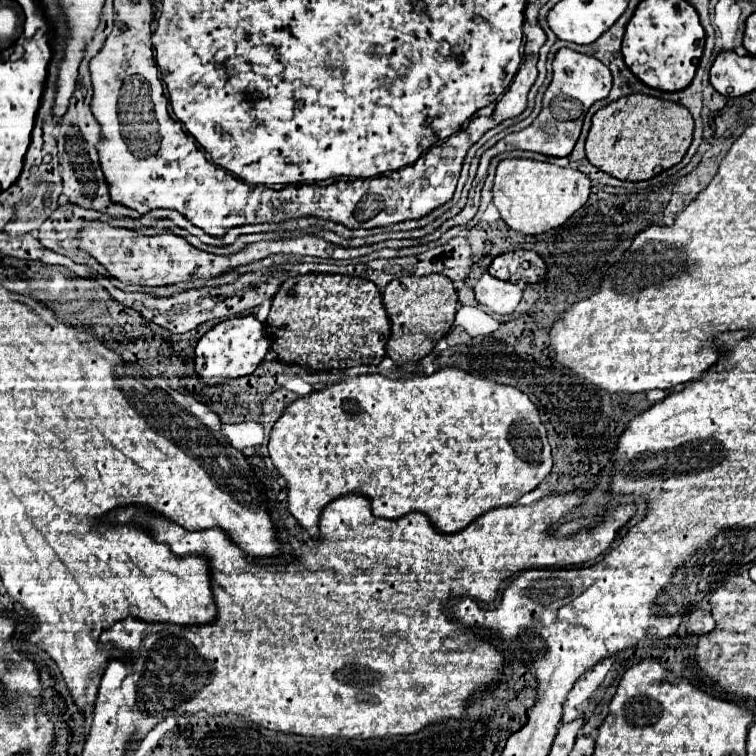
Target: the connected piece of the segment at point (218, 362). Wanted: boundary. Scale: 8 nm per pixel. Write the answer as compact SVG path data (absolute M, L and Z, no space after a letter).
M239 316L213 326L195 348L195 372L207 386L219 386L231 378L249 376L265 358L271 346L267 328L255 316Z

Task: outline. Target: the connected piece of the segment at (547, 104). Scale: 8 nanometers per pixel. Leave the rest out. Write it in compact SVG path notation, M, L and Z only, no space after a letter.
M561 48L555 56L555 62L553 62L553 80L545 92L545 98L543 98L543 110L541 114L537 116L537 120L521 130L521 132L513 132L513 134L507 134L503 140L499 140L493 148L489 148L483 158L481 158L481 164L479 164L479 172L475 176L475 194L469 196L469 202L467 206L451 220L447 220L441 228L437 228L433 234L425 236L423 240L419 240L419 244L427 244L427 242L433 242L437 238L441 238L443 232L447 232L449 228L453 226L459 226L459 224L467 224L475 214L477 214L477 208L479 208L479 196L481 196L481 188L483 188L483 182L485 182L485 176L487 176L487 164L493 156L501 154L503 150L513 150L513 148L519 148L519 150L531 150L531 152L539 152L539 154L545 154L545 156L569 156L573 152L573 146L581 134L581 126L583 126L583 118L587 114L587 110L597 102L597 100L603 100L607 98L611 90L611 72L609 68L593 58L593 56L587 56L587 54L579 54L579 52L573 52L569 48Z

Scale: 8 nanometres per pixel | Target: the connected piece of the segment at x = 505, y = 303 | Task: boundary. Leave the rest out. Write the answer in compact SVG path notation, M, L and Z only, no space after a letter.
M485 272L475 284L475 300L489 308L495 314L513 314L521 302L523 286L513 286L511 282L495 280L489 272Z

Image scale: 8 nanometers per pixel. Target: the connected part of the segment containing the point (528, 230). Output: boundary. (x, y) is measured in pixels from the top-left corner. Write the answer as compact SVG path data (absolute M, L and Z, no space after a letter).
M523 158L501 160L493 184L493 204L501 212L503 222L521 234L541 234L559 228L587 202L589 194L591 180L583 172Z

